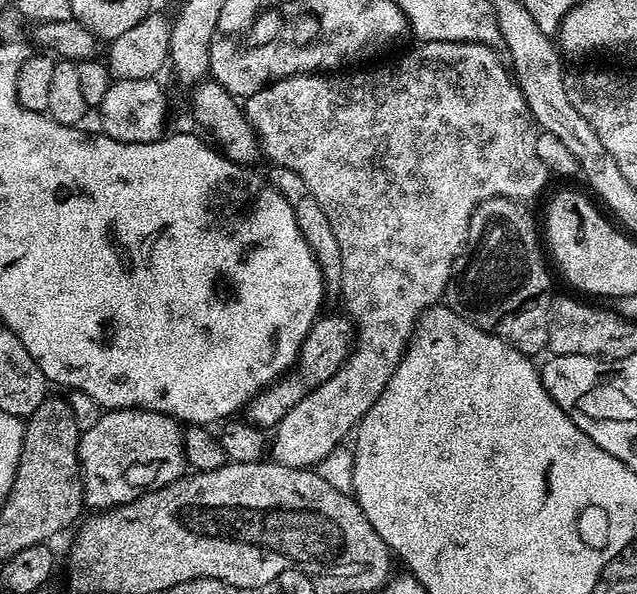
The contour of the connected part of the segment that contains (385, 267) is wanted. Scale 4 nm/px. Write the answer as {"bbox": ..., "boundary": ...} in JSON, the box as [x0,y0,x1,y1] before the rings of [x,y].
{"bbox":[243,40,550,469],"boundary":[[[430,40],[430,41],[428,41],[428,42],[421,42],[421,43],[418,43],[418,44],[417,44],[417,45],[416,45],[416,46],[417,46],[417,47],[418,47],[418,48],[413,48],[413,49],[411,49],[411,50],[410,50],[410,52],[405,52],[405,53],[403,53],[403,54],[402,54],[402,56],[401,56],[401,57],[399,57],[399,58],[398,58],[398,60],[393,60],[393,61],[391,61],[391,62],[390,62],[390,64],[381,64],[381,65],[379,65],[379,66],[378,66],[378,68],[369,68],[369,69],[367,69],[367,70],[366,70],[366,72],[351,72],[351,71],[355,71],[355,70],[349,70],[349,71],[346,71],[346,72],[349,72],[349,73],[347,73],[347,74],[346,74],[346,76],[335,76],[335,75],[339,75],[339,74],[306,74],[306,75],[304,75],[304,76],[289,76],[289,77],[287,77],[287,78],[286,78],[286,80],[275,80],[275,81],[273,81],[273,83],[272,83],[272,84],[266,84],[266,85],[265,85],[265,87],[263,87],[263,88],[261,88],[261,89],[259,89],[259,91],[258,91],[258,92],[256,92],[256,93],[255,93],[255,94],[251,94],[251,95],[250,95],[250,96],[249,96],[249,97],[248,97],[248,98],[247,98],[247,99],[246,99],[246,100],[245,100],[245,101],[244,101],[244,104],[243,104],[243,107],[244,107],[244,110],[245,110],[245,117],[247,117],[247,118],[248,118],[248,120],[249,120],[249,125],[250,125],[250,126],[252,126],[252,127],[253,127],[253,128],[254,128],[254,130],[255,130],[255,131],[257,131],[257,141],[258,141],[258,142],[260,142],[260,144],[261,144],[261,151],[262,151],[262,153],[263,153],[263,156],[264,156],[264,159],[266,159],[266,158],[267,158],[267,159],[269,159],[269,160],[273,160],[273,161],[269,161],[269,162],[272,162],[272,163],[273,163],[273,164],[274,164],[274,165],[276,165],[276,167],[279,167],[279,168],[286,168],[286,169],[287,169],[287,170],[295,170],[295,174],[299,174],[299,178],[303,178],[303,182],[307,182],[307,190],[311,190],[311,194],[315,194],[315,202],[319,202],[319,206],[323,206],[323,214],[327,214],[327,222],[331,222],[331,230],[335,230],[335,242],[339,242],[339,254],[340,254],[340,255],[341,255],[341,286],[340,286],[340,289],[339,289],[339,295],[341,295],[341,296],[342,296],[342,298],[343,298],[343,299],[345,299],[345,308],[346,308],[346,309],[345,309],[345,308],[344,308],[344,311],[345,311],[345,312],[346,312],[346,313],[347,313],[347,315],[348,315],[348,317],[349,317],[349,319],[350,319],[350,320],[352,320],[352,322],[353,322],[353,326],[354,326],[354,329],[355,329],[355,339],[354,339],[354,342],[353,342],[353,351],[352,351],[352,352],[350,352],[350,354],[349,354],[349,356],[348,356],[348,358],[347,358],[347,359],[345,359],[345,361],[344,361],[344,362],[343,362],[343,366],[339,366],[339,370],[335,370],[335,374],[331,374],[331,378],[327,378],[327,382],[323,382],[323,383],[322,383],[322,384],[320,384],[320,385],[319,385],[319,387],[318,387],[318,388],[316,388],[316,389],[315,389],[315,391],[314,391],[314,392],[309,392],[309,393],[308,393],[308,394],[307,394],[307,395],[305,395],[305,396],[304,396],[304,398],[302,398],[302,400],[300,400],[300,401],[299,401],[299,402],[295,402],[295,406],[291,406],[291,410],[287,410],[287,414],[286,414],[286,415],[285,415],[285,417],[284,417],[284,418],[282,418],[282,419],[281,419],[281,421],[279,421],[279,423],[277,423],[277,427],[276,427],[276,428],[274,428],[274,429],[272,429],[272,432],[271,432],[271,456],[272,456],[272,452],[273,452],[273,456],[272,456],[272,459],[273,459],[273,460],[274,460],[274,461],[276,461],[276,463],[278,463],[278,464],[282,464],[282,465],[283,465],[283,466],[287,466],[287,467],[288,467],[288,468],[307,468],[307,469],[312,469],[312,468],[313,468],[313,467],[314,467],[314,466],[315,466],[315,465],[317,465],[317,463],[318,463],[318,462],[320,462],[320,461],[321,461],[321,459],[322,459],[322,458],[324,458],[324,457],[325,457],[325,456],[326,456],[326,455],[327,455],[327,454],[329,454],[329,453],[330,453],[330,452],[331,452],[331,450],[333,450],[333,449],[335,449],[335,448],[337,448],[337,447],[338,447],[338,446],[339,446],[339,445],[340,445],[340,444],[341,444],[341,443],[342,443],[342,441],[344,441],[344,440],[341,440],[341,439],[343,439],[343,438],[344,438],[344,436],[345,436],[345,435],[347,435],[347,434],[348,434],[348,432],[349,432],[349,435],[350,435],[350,433],[352,433],[352,432],[353,432],[353,431],[354,431],[354,429],[356,429],[356,427],[357,427],[357,423],[359,423],[359,421],[361,421],[361,420],[362,420],[362,418],[364,418],[364,417],[365,417],[365,415],[366,415],[366,414],[367,414],[367,410],[371,410],[371,406],[375,406],[375,402],[376,402],[376,401],[377,401],[377,399],[378,399],[378,398],[379,398],[379,394],[380,394],[380,393],[381,393],[381,391],[383,391],[383,389],[385,389],[385,387],[386,387],[386,386],[387,386],[387,382],[388,382],[388,381],[389,381],[389,379],[390,379],[390,378],[391,378],[391,374],[392,374],[392,373],[393,373],[393,372],[394,372],[394,370],[395,370],[395,369],[396,369],[396,368],[397,368],[397,364],[398,364],[398,363],[399,363],[399,361],[400,361],[400,360],[401,360],[401,357],[402,357],[402,356],[404,356],[404,355],[405,355],[405,350],[406,350],[406,348],[408,348],[408,347],[409,347],[409,342],[410,342],[410,340],[412,340],[412,338],[413,338],[413,329],[414,329],[414,328],[416,328],[416,327],[417,327],[417,322],[418,322],[418,320],[420,320],[420,319],[422,319],[422,317],[424,317],[424,314],[425,314],[425,311],[427,311],[427,309],[428,309],[428,308],[431,308],[431,307],[434,307],[434,305],[436,305],[436,304],[437,304],[437,303],[438,303],[438,301],[440,301],[440,300],[441,300],[441,299],[442,299],[442,297],[444,297],[444,294],[445,294],[445,287],[447,287],[447,285],[449,285],[449,275],[450,275],[450,274],[451,274],[451,270],[452,270],[452,269],[453,269],[453,264],[454,264],[454,263],[455,263],[455,262],[456,262],[456,260],[457,260],[457,258],[458,258],[458,256],[460,256],[460,255],[461,255],[461,250],[462,250],[462,248],[464,248],[464,246],[465,246],[465,236],[466,236],[466,235],[467,235],[467,234],[468,234],[468,233],[469,233],[469,223],[470,223],[470,222],[471,222],[471,218],[472,218],[472,217],[473,217],[473,211],[475,211],[475,209],[476,209],[476,208],[477,208],[477,206],[478,206],[478,204],[481,204],[481,203],[483,203],[483,202],[484,202],[484,200],[490,200],[490,199],[491,199],[491,198],[495,198],[495,197],[496,197],[496,196],[502,196],[502,197],[503,197],[503,198],[507,198],[507,199],[508,199],[508,200],[515,200],[515,201],[518,201],[518,202],[529,202],[529,199],[531,199],[531,198],[532,198],[532,196],[537,196],[537,195],[539,195],[539,194],[540,194],[540,192],[541,192],[541,191],[543,191],[543,190],[544,190],[544,188],[545,188],[545,179],[547,179],[547,177],[548,177],[548,176],[549,176],[549,175],[550,175],[550,173],[549,173],[549,171],[548,171],[548,170],[547,170],[547,166],[543,166],[543,165],[542,165],[542,164],[541,164],[541,163],[540,163],[540,162],[539,162],[539,154],[535,154],[535,142],[536,142],[536,141],[537,141],[537,138],[538,138],[538,133],[537,133],[537,132],[536,132],[536,131],[535,131],[535,121],[534,121],[534,119],[533,119],[533,115],[532,115],[532,114],[531,114],[531,110],[530,110],[530,109],[529,109],[529,107],[528,107],[528,106],[527,106],[527,102],[526,102],[526,101],[525,101],[525,96],[524,96],[524,94],[523,94],[523,93],[521,93],[521,87],[520,87],[520,86],[519,86],[519,85],[518,85],[518,84],[517,84],[517,81],[516,81],[516,79],[514,79],[514,77],[513,77],[513,76],[512,76],[512,75],[511,75],[511,72],[510,72],[510,69],[509,69],[509,68],[508,68],[508,67],[507,67],[507,64],[506,64],[506,61],[505,61],[505,60],[504,60],[504,59],[502,59],[502,57],[500,57],[500,56],[498,56],[498,55],[497,55],[497,53],[496,53],[496,52],[494,52],[494,51],[493,51],[493,49],[491,49],[491,48],[489,48],[489,47],[487,47],[487,46],[486,46],[486,44],[460,44],[460,43],[459,43],[459,42],[451,42],[451,41],[450,41],[450,40]]]}

